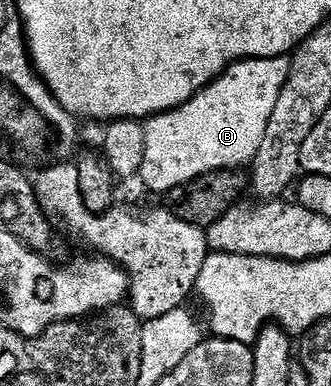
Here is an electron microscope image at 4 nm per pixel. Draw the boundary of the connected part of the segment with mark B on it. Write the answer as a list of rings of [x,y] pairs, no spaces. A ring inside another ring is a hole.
[[[286,56],[248,58],[244,62],[236,62],[213,82],[209,82],[192,100],[177,106],[175,110],[155,114],[153,118],[145,119],[147,139],[140,181],[142,180],[152,193],[166,196],[172,188],[183,186],[193,178],[199,178],[217,170],[242,168],[245,167],[245,162],[246,165],[253,163],[260,148],[260,140],[264,140],[264,132],[268,132],[272,112],[276,112],[276,102],[280,100],[282,89],[289,80],[291,67],[291,59]]]

